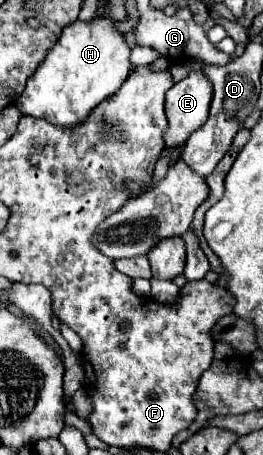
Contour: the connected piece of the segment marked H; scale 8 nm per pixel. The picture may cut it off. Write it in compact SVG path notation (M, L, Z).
M114 19L88 23L74 21L66 25L40 69L30 77L30 83L26 83L26 89L16 103L18 109L32 117L42 113L40 117L48 123L72 129L82 125L106 97L112 97L122 87L130 71L130 47L124 43L122 33L112 27L112 21Z

